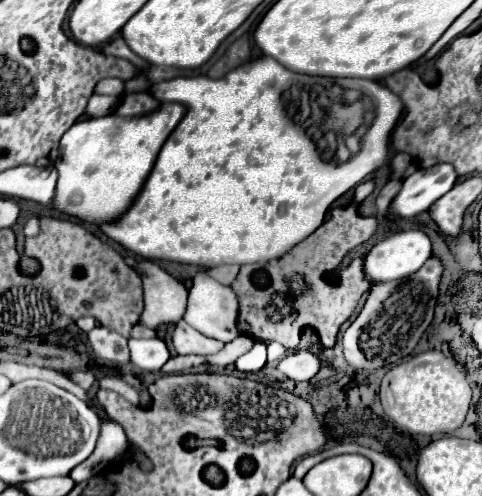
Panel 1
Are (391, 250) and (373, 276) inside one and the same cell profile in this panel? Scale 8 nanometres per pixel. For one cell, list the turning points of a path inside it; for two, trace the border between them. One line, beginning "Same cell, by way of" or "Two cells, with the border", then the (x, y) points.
Same cell, by way of (385, 262)

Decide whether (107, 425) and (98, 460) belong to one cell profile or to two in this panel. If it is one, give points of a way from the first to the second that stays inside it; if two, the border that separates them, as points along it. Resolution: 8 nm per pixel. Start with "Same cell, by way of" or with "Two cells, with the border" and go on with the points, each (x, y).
Same cell, by way of (108, 443)

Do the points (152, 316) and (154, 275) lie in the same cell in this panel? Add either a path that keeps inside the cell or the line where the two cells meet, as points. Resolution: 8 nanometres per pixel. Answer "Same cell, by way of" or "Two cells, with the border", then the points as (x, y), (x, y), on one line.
Same cell, by way of (154, 296)

